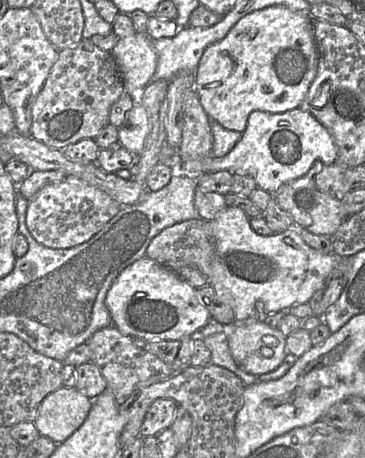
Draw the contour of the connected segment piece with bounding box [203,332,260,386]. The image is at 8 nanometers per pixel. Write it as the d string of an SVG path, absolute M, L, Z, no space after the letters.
M226 332L204 337L203 340L211 352L211 363L233 372L246 386L260 382L257 375L249 374L237 365L230 353Z

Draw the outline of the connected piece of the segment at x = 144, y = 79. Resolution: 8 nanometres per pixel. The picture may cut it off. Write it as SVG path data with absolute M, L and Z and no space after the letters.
M147 33L119 38L111 51L120 72L124 92L139 103L139 94L151 82L157 67L157 53Z

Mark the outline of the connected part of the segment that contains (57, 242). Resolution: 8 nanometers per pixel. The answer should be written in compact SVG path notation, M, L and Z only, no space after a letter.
M69 175L60 183L45 186L28 201L26 225L38 243L53 249L69 249L91 239L121 208L102 190Z

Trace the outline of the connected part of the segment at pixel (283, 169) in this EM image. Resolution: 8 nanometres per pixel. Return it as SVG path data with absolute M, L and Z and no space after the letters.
M299 107L283 113L252 111L241 139L228 154L220 158L207 156L197 160L182 160L177 152L172 157L170 168L172 176L183 175L193 179L222 170L250 176L258 188L275 196L283 185L303 177L314 164L331 165L337 159L337 146L328 130L311 113Z

